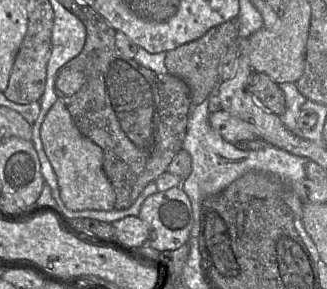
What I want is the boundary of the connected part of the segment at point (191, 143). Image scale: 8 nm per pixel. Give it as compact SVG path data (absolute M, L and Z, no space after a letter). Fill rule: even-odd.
M208 97L197 105L188 117L182 149L191 157L191 172L182 180L181 188L189 197L193 213L193 225L190 237L198 237L200 231L200 210L202 202L222 191L233 181L251 171L266 172L279 177L286 185L289 199L294 192L292 183L301 181L306 176L305 167L309 159L289 153L273 145L266 144L257 150L240 150L233 143L227 142L209 124Z

